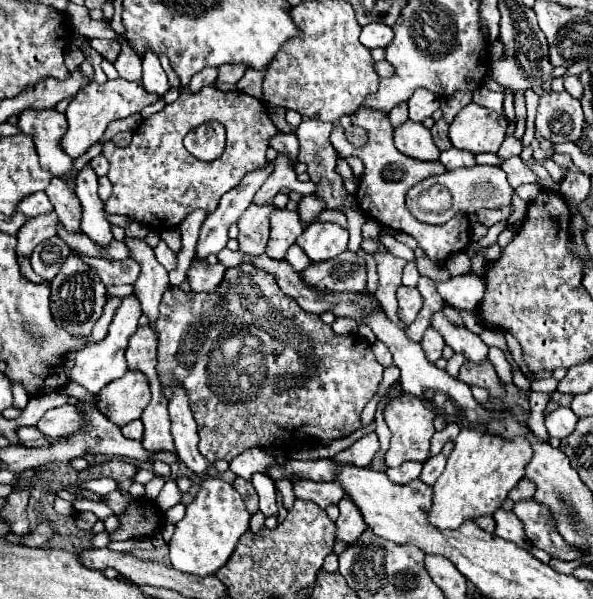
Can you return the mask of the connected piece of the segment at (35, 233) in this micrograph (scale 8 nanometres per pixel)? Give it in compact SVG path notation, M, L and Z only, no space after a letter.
M47 213L39 217L31 217L17 233L17 255L31 255L31 251L39 245L39 241L45 241L49 237L57 235L57 215Z

